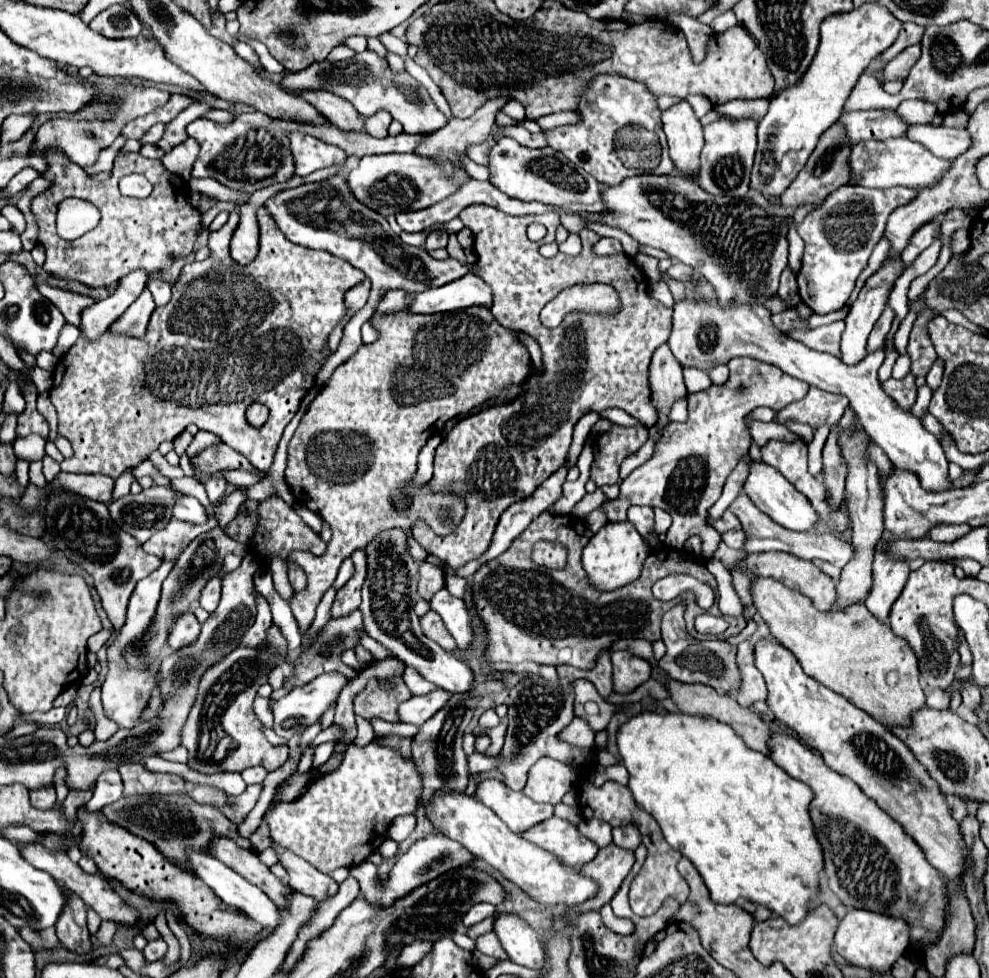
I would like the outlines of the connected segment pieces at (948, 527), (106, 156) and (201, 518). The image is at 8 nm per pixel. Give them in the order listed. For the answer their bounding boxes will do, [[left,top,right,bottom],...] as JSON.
[[929,524,971,542],[85,135,126,174],[173,492,207,524]]

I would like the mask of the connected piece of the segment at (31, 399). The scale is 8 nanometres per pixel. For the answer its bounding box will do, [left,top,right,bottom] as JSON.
[17,384,49,436]

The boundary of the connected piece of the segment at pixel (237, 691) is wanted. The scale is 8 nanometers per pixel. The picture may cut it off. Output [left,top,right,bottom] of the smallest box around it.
[181,626,289,774]

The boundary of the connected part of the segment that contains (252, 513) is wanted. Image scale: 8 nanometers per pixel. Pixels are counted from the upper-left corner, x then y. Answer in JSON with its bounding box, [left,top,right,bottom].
[225,500,259,542]

